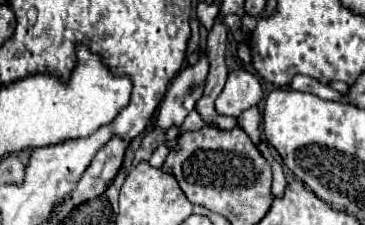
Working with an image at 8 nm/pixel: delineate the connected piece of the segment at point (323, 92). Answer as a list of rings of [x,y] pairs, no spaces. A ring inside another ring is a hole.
[[[294,76],[292,78],[292,84],[290,84],[294,90],[298,90],[298,92],[310,92],[310,94],[318,94],[318,96],[326,96],[328,100],[334,96],[334,100],[342,100],[342,98],[346,98],[346,96],[342,96],[342,94],[338,94],[338,92],[334,92],[334,90],[330,90],[328,86],[320,86],[318,84],[318,80],[314,80],[314,78],[310,78],[310,76]]]

